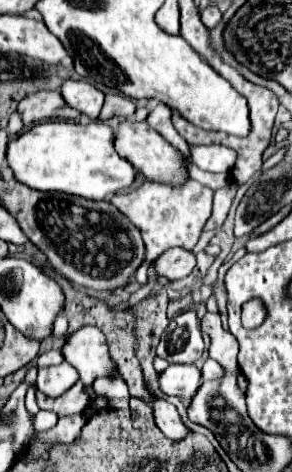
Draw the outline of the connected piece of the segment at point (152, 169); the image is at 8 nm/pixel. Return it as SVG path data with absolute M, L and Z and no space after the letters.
M123 121L119 129L115 131L115 151L131 161L131 165L141 171L151 181L161 181L167 185L181 185L187 181L187 167L183 163L183 157L177 149L173 149L153 127L149 127L145 121Z

